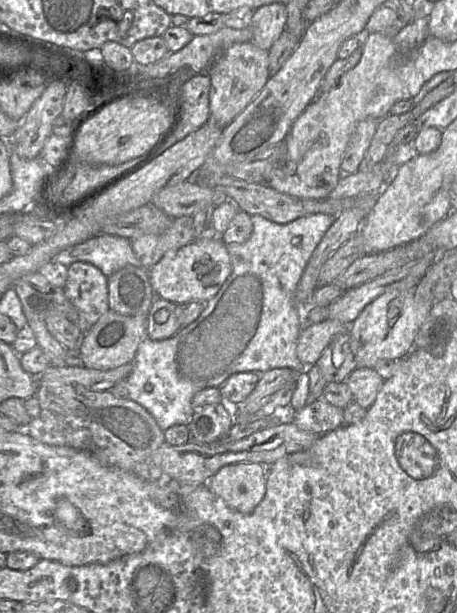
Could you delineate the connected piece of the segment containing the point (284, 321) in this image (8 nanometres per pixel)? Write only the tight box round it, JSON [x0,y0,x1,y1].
[126,213,334,432]

